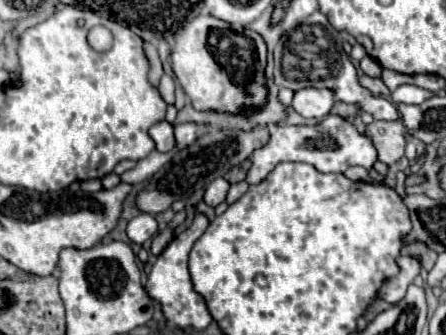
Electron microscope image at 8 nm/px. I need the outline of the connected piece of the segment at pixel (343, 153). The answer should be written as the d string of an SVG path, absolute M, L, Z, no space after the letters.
M327 114L315 128L311 128L311 132L305 132L303 126L273 126L269 142L253 152L251 162L253 164L247 172L247 182L257 184L279 162L307 162L321 172L345 172L349 166L371 168L377 162L377 150L373 142L365 134L361 134L349 120L339 114Z

